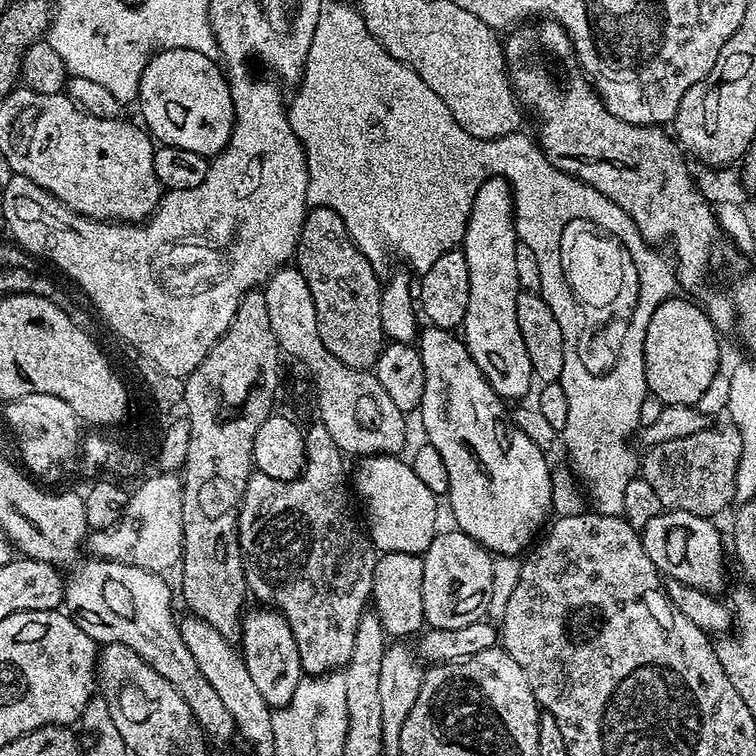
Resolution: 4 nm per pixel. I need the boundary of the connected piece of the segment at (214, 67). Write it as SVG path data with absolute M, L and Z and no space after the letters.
M166 48L157 52L140 79L139 104L143 127L161 145L194 150L194 154L211 158L230 142L236 119L228 78L212 56L198 50Z

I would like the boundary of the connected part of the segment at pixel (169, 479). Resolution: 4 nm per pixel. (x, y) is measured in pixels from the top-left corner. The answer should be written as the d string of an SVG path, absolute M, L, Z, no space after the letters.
M155 474L140 489L128 497L122 518L109 528L97 528L87 537L86 548L93 557L102 560L122 562L126 566L138 566L147 572L167 573L167 568L175 569L184 555L184 527L182 526L182 498L184 486L176 474Z

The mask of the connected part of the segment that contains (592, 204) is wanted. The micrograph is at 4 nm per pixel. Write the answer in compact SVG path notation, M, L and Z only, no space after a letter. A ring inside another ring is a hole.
M325 3L321 7L318 26L314 30L314 42L310 46L310 54L304 67L304 74L300 77L300 82L295 92L296 97L293 100L291 97L290 103L287 105L288 121L294 130L294 134L300 139L301 146L304 147L304 157L308 163L308 189L306 190L308 203L312 208L329 208L337 212L342 218L342 222L346 222L346 230L350 234L352 241L358 246L358 250L377 270L383 269L383 264L392 255L396 255L400 260L405 260L409 264L407 267L413 273L423 274L426 270L430 270L430 266L434 266L434 262L438 262L438 258L442 258L442 254L446 254L453 251L457 246L463 245L466 226L472 213L472 203L482 184L492 176L502 176L508 181L508 186L512 189L512 210L516 218L516 235L519 243L530 246L530 250L534 250L534 254L538 254L538 270L542 270L540 297L544 299L546 306L550 306L550 311L554 313L554 318L558 318L558 326L562 326L564 361L562 362L562 374L558 382L562 386L562 390L566 390L566 402L570 402L566 426L562 433L562 444L568 447L569 461L567 460L567 463L570 465L576 479L580 481L583 491L586 493L587 499L595 511L602 514L610 514L611 516L621 515L624 510L626 486L630 486L630 482L637 479L638 476L638 452L636 456L635 450L627 444L628 435L632 431L633 435L640 428L642 402L650 394L648 383L646 382L646 370L644 369L646 326L650 326L650 318L654 318L654 310L658 310L661 302L673 299L677 295L678 281L673 265L671 263L668 265L656 253L659 251L646 243L638 230L638 226L632 221L630 214L626 214L626 210L622 210L622 206L610 202L610 198L606 198L606 194L594 190L594 186L584 184L582 181L574 179L570 174L558 170L548 161L548 155L540 149L539 143L531 135L529 135L530 137L524 136L525 133L519 131L511 132L510 135L503 136L497 140L479 140L463 132L460 125L453 121L450 110L446 110L446 102L442 102L442 98L438 98L438 94L434 94L434 90L430 90L430 86L426 86L426 82L422 82L422 78L418 78L415 70L410 66L406 66L401 60L394 59L375 40L370 34L370 30L366 30L364 20L353 5L351 8L348 4ZM610 310L624 310L626 314L632 314L632 316L630 316L628 324L624 322L624 324L614 324L612 326L612 334L606 336L604 348L598 350L600 364L592 364L594 356L596 356L596 350L594 352L592 350L578 352L578 348L580 348L578 346L578 336L576 336L578 334L578 324L574 324L576 318L578 318L576 314L578 312L610 312Z

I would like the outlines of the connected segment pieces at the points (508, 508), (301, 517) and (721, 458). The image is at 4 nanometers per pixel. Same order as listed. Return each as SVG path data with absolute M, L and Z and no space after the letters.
M428 326L425 329L418 336L422 370L426 374L426 390L422 390L418 412L424 415L427 443L442 454L446 474L450 474L446 503L452 507L455 527L493 554L519 557L537 539L552 512L553 469L548 468L549 457L512 423L509 405L501 400L490 382L486 382L463 339L446 328Z
M319 422L313 423L312 429L307 429L304 437L304 449L308 459L304 466L304 471L300 473L297 480L279 480L278 478L266 478L266 474L253 471L252 477L248 480L248 485L244 491L244 498L240 502L240 522L238 531L240 533L240 557L244 559L244 573L248 583L248 591L253 597L257 596L261 600L261 605L269 609L280 612L290 626L294 638L298 642L298 654L304 667L305 673L309 676L323 676L327 673L343 669L350 658L350 650L354 650L354 634L358 634L358 622L363 618L366 609L370 604L372 594L372 575L374 566L378 559L378 553L372 547L372 541L368 538L368 533L362 527L361 521L352 513L353 501L350 499L350 472L344 469L346 457L340 448L330 438L330 430Z
M709 426L686 437L671 439L649 447L642 456L642 479L650 482L650 487L658 494L661 509L673 512L689 512L699 516L716 518L716 515L736 500L736 479L742 467L742 434L735 426L715 428Z

